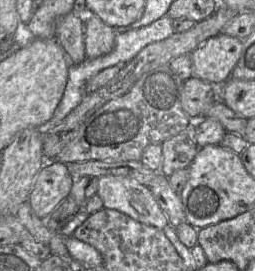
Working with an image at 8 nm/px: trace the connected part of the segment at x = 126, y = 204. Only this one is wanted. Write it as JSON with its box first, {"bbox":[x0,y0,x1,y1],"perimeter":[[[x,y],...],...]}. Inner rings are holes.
{"bbox":[97,176,169,229],"perimeter":[[[124,176],[98,178],[97,195],[106,209],[117,210],[137,222],[164,229],[169,220],[150,189],[138,181]]]}

